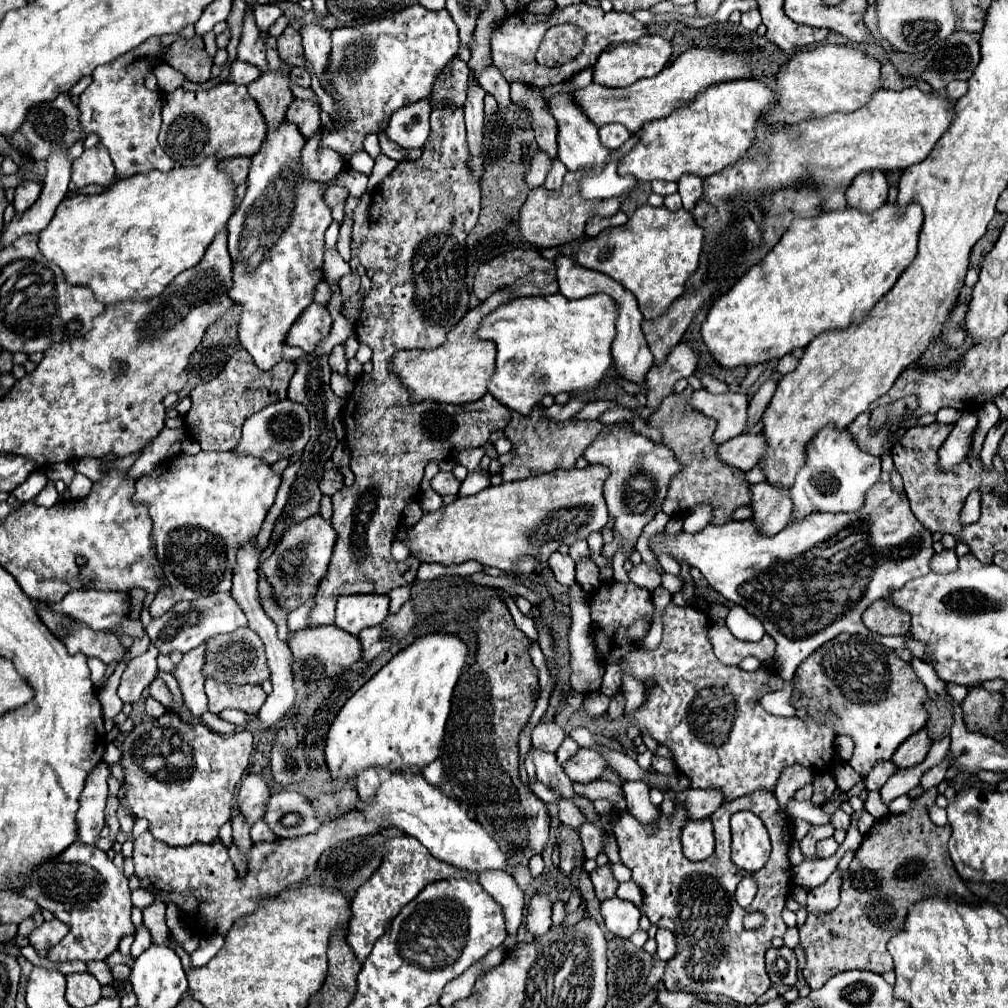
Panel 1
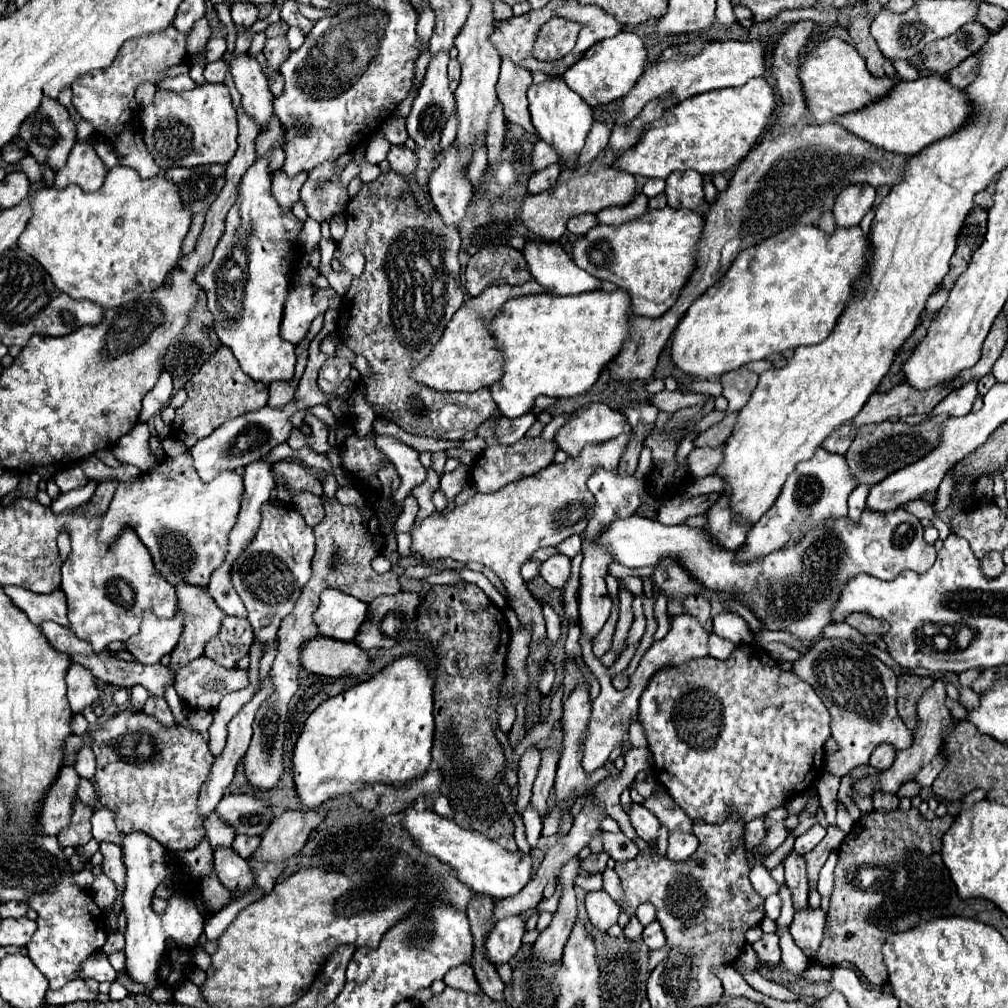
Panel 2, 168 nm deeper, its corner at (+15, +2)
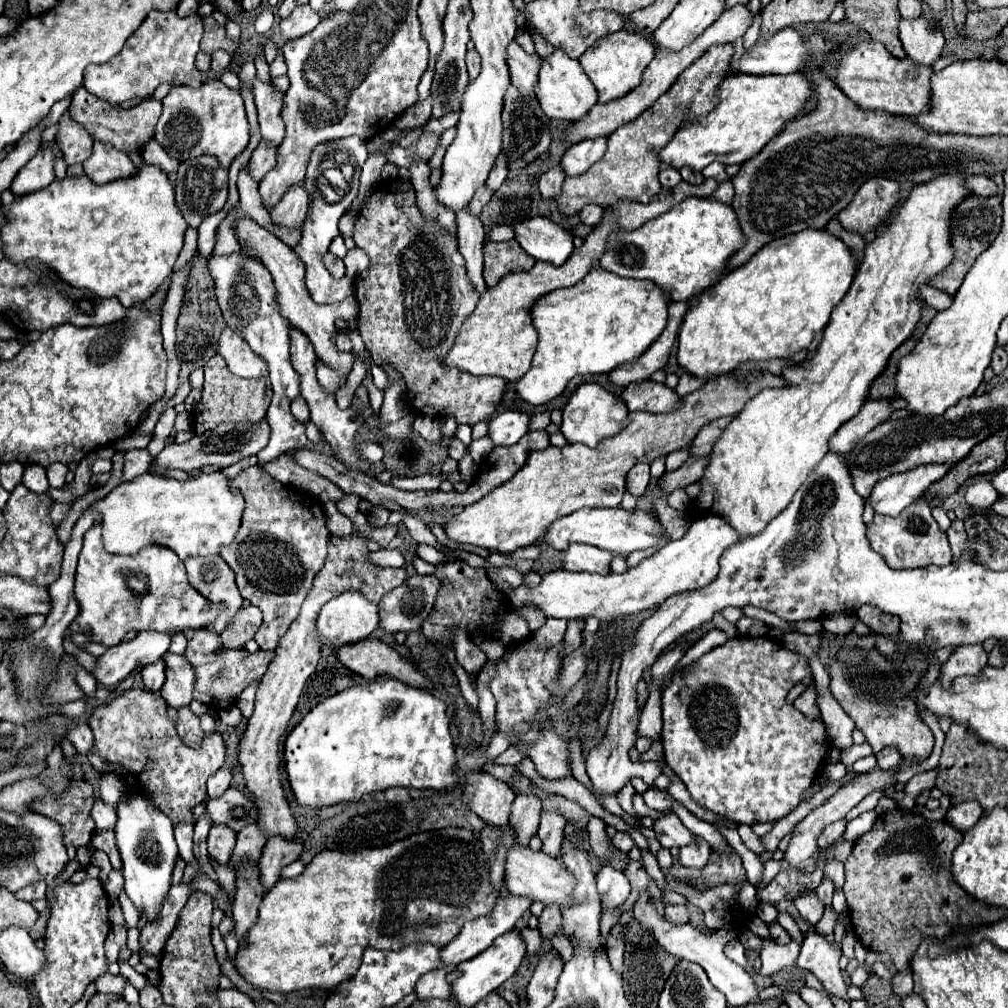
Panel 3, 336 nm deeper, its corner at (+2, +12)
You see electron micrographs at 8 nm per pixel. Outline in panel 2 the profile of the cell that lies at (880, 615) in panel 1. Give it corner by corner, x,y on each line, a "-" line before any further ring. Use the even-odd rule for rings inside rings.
850,613
846,617
846,623
854,629
858,629
862,635
870,635
870,633
876,633
876,635
884,635
888,631
888,623
882,621
882,619
876,619
868,613

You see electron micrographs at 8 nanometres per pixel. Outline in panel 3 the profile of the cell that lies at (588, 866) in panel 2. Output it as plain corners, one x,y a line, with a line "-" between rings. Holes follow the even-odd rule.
617,831
617,835
611,839
611,843
621,851
621,853
629,853
635,847
635,841
631,839
629,833
625,831

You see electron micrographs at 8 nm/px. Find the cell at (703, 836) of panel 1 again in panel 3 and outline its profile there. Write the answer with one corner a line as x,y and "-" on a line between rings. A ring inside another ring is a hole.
697,837
697,843
691,843
689,847
681,847
679,853
679,863
683,867
693,867
693,869
703,869
709,861
711,855
711,847
707,841
703,841
701,837

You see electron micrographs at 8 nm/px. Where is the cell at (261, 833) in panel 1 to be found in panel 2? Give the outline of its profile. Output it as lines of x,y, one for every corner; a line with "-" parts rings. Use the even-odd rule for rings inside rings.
238,835
236,839
234,839
234,843
232,843
232,849
240,855
240,857
244,857
244,859
248,859
256,849
258,849
258,845
260,845
260,837
248,837
248,835

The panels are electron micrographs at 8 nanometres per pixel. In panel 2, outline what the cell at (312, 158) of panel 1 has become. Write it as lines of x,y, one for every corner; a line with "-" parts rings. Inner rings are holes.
278,169
274,173
274,179
272,179
272,195
282,205
282,209
292,209
294,207
294,203
300,197
300,187
304,185
306,179
308,179
308,173
306,171
300,171
294,177
286,175
282,169

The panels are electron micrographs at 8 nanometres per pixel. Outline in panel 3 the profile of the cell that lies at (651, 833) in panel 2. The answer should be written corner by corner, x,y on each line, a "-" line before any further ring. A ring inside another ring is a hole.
673,811
663,813
657,821
655,821
655,833
657,839
661,843
661,847
671,849
671,847
685,847
691,845
695,841
695,835
679,821
679,817

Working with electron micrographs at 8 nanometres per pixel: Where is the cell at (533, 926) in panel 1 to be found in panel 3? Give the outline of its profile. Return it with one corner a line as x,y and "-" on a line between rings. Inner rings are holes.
517,929
497,937
489,949
485,949
477,957
473,957
473,959
469,959
465,963
459,963
455,967
457,979
451,981
451,999
459,1007
473,1007
473,1005
477,1005
491,991
499,989
517,971
517,967
521,965
523,957
525,957
525,941
521,939
521,933

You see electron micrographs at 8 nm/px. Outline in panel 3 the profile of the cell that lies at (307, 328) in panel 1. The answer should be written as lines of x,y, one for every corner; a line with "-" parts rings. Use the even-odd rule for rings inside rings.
359,137
327,141
323,145
317,145
311,153
311,161
307,165
307,175
303,181
303,187
309,193
311,203
309,203
307,219
301,227
301,239
293,251
305,263
305,269
307,269
305,283
307,283
307,289
315,303
323,303
323,305
337,303
337,301
343,301
345,297
353,295
353,279
349,279
347,275
341,277
339,281
333,279
323,265
323,255
329,249
331,241
339,235
337,223
339,223
341,215
347,213
347,207
357,197
359,173
361,173
361,165
365,163
367,157
369,157
369,151
365,147
365,141

